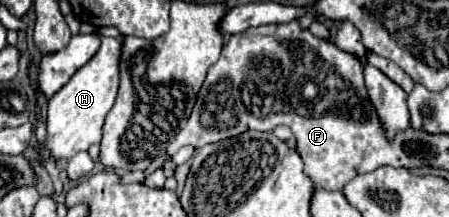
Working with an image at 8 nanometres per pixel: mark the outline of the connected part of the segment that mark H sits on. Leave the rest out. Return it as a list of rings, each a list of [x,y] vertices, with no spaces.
[[[121,36],[119,38],[101,38],[99,52],[83,66],[79,68],[73,78],[47,102],[47,138],[41,146],[35,142],[35,152],[39,164],[47,162],[47,154],[53,156],[53,160],[69,160],[77,152],[87,150],[91,144],[101,142],[101,126],[111,110],[117,88],[119,88],[119,56],[121,56]]]

